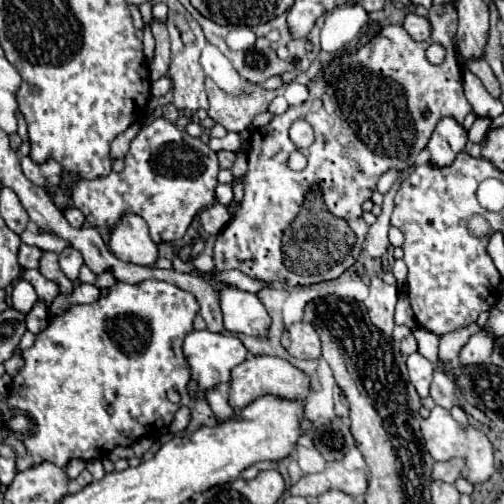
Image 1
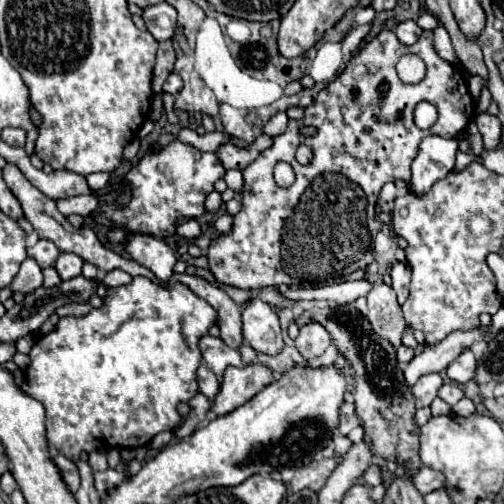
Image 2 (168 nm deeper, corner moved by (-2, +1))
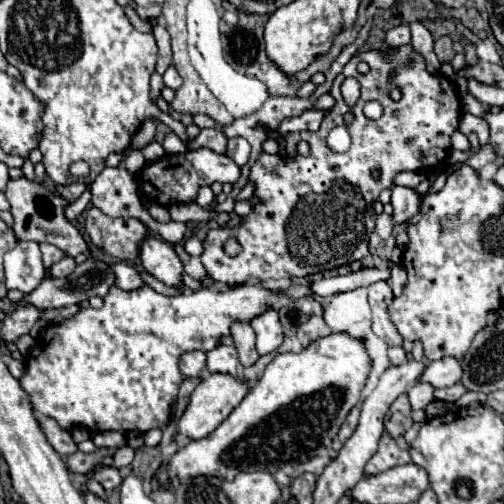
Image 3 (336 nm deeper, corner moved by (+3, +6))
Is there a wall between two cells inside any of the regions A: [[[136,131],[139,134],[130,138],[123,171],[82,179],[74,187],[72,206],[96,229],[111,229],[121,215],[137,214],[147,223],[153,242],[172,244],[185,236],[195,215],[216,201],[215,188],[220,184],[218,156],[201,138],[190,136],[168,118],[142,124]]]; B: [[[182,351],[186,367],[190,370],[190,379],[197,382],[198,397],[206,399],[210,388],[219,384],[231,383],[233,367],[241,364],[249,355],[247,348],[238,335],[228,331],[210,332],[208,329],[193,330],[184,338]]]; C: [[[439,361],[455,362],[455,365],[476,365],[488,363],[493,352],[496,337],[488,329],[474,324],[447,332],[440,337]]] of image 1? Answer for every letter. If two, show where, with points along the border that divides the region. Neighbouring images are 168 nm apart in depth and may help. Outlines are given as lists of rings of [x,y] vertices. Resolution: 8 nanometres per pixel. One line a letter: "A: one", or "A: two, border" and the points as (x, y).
A: one
B: one
C: two, border (483, 328), (474, 332), (464, 343), (459, 352), (459, 363)

